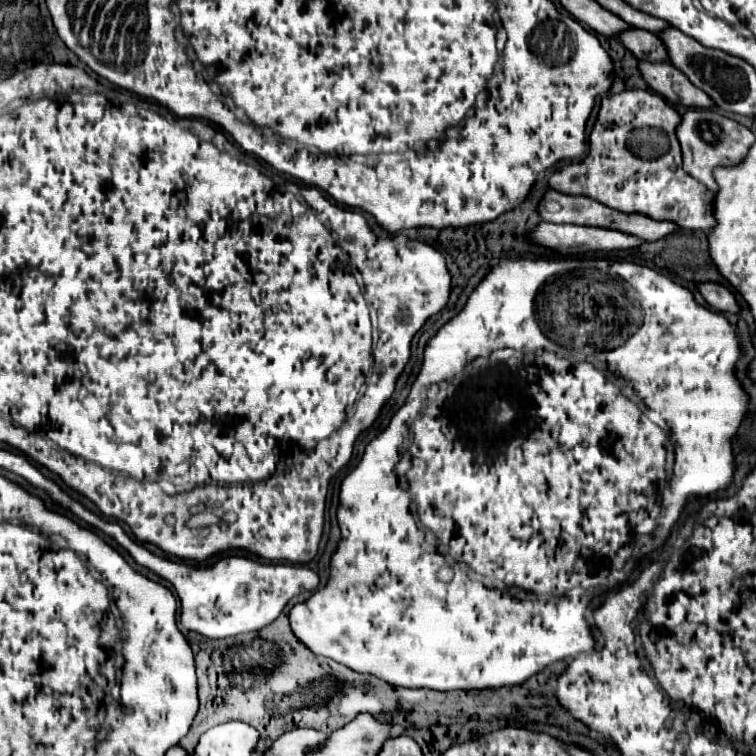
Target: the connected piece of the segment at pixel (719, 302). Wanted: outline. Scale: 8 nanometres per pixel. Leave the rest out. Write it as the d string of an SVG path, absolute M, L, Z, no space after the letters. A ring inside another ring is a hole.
M703 282L703 284L699 284L699 290L705 296L705 300L709 302L709 306L713 306L715 310L739 314L741 306L737 304L735 294L727 286L717 284L717 282Z

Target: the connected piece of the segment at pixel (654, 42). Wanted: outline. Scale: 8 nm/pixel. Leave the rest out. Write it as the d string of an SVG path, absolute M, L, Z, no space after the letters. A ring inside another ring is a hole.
M631 28L629 32L619 34L621 42L639 58L649 62L669 62L667 46L653 32L643 32L639 28Z

